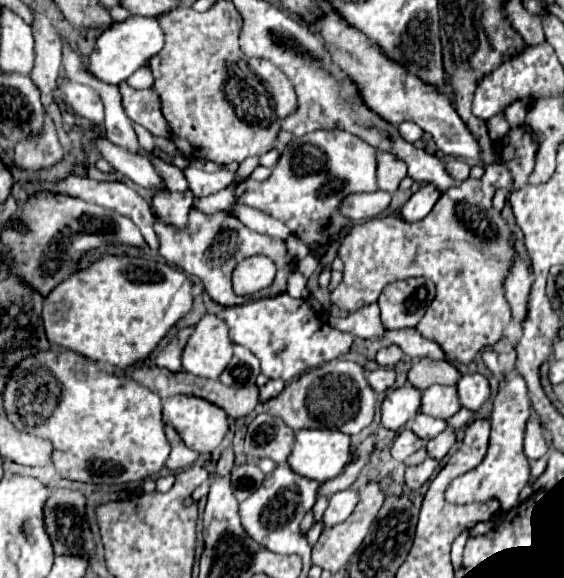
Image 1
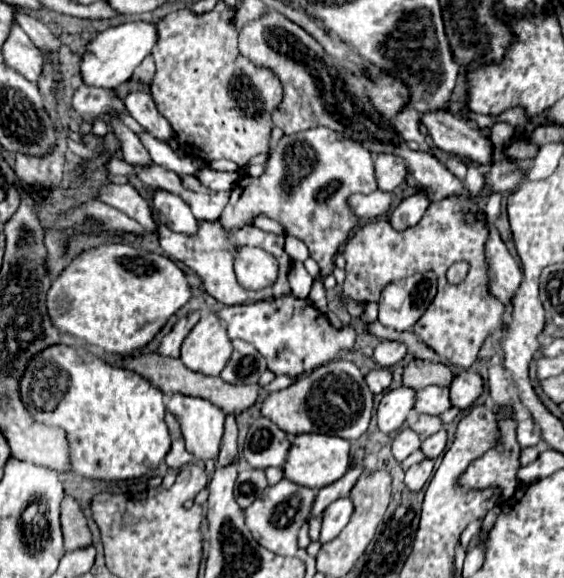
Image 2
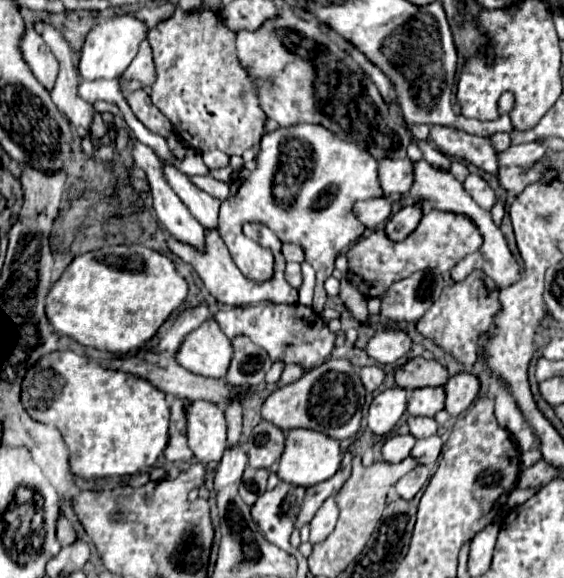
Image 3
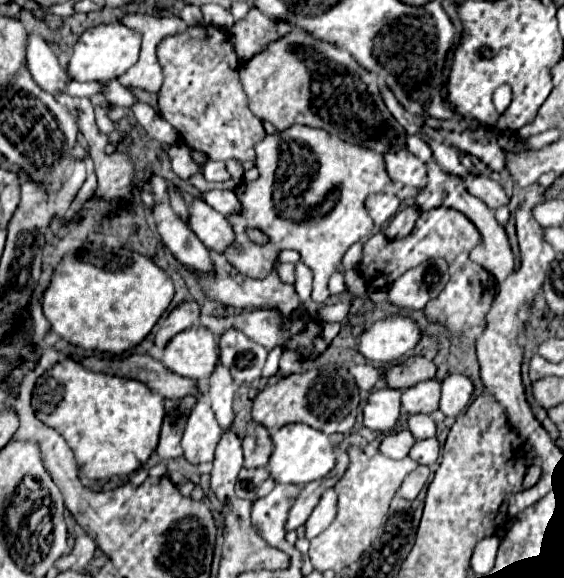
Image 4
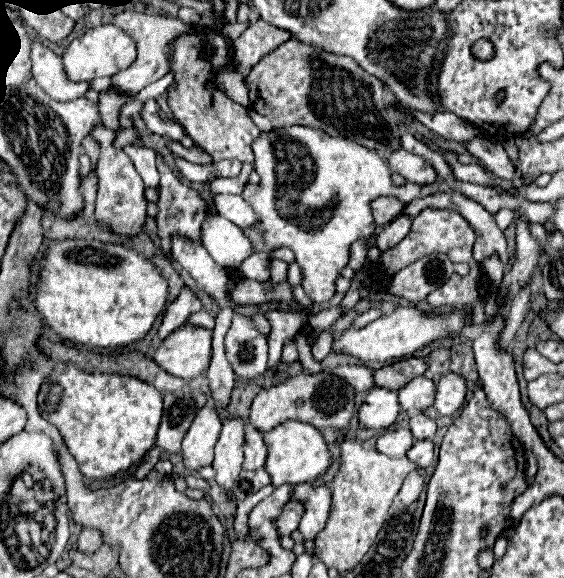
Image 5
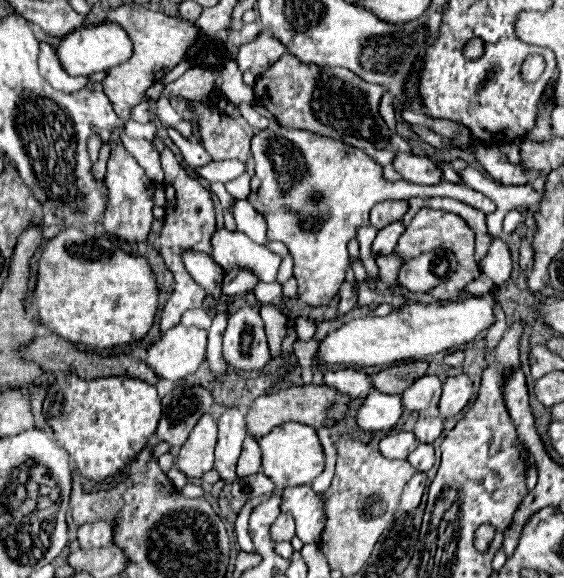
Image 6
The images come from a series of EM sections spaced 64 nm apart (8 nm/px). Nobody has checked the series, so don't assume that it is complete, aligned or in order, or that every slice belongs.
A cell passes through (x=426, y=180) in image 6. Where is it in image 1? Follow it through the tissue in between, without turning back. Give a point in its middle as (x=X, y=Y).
(x=391, y=170)

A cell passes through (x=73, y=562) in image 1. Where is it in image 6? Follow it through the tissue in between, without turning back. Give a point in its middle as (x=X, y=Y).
(x=95, y=535)

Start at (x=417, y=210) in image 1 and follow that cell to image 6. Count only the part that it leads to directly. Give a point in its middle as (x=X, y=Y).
(x=386, y=241)

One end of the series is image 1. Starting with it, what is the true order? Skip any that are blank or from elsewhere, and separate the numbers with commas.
1, 2, 3, 4, 5, 6

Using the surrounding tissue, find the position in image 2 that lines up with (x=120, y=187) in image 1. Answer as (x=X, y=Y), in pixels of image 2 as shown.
(x=123, y=186)

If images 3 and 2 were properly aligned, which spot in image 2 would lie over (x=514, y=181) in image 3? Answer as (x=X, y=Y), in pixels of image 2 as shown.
(x=514, y=177)

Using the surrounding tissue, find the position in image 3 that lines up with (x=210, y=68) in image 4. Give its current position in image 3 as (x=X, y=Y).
(x=204, y=57)

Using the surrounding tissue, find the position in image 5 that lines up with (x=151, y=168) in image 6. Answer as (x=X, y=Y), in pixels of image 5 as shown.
(x=147, y=173)

